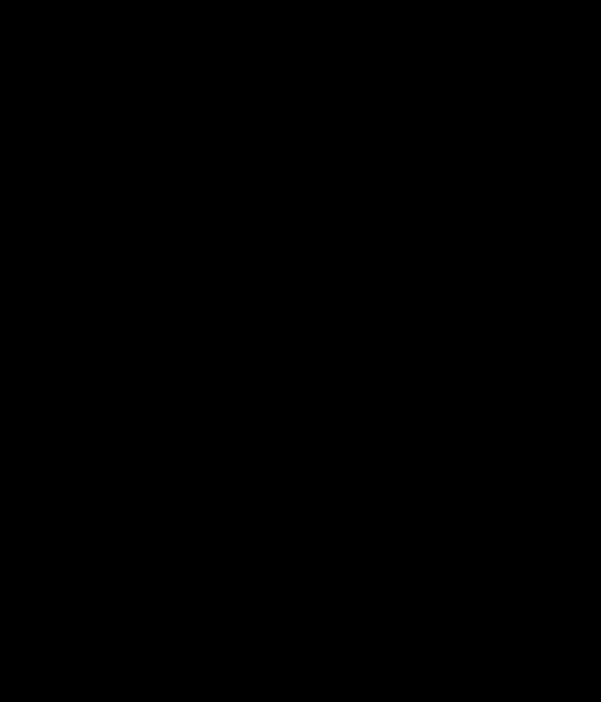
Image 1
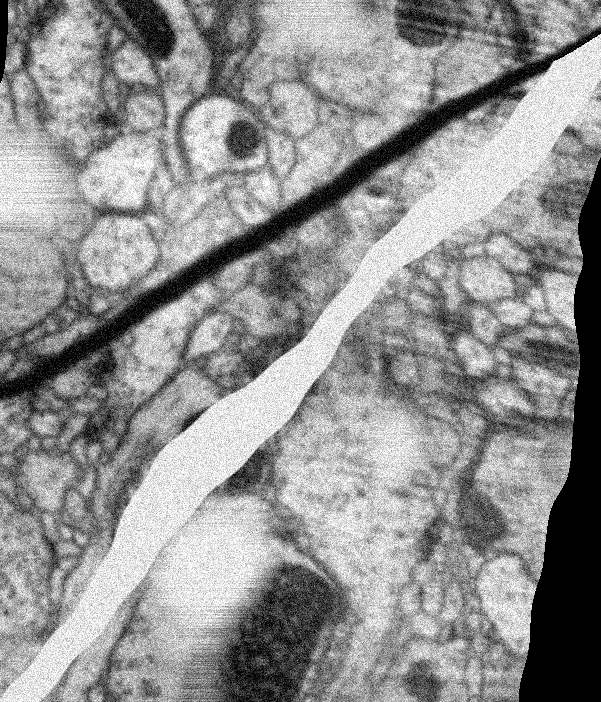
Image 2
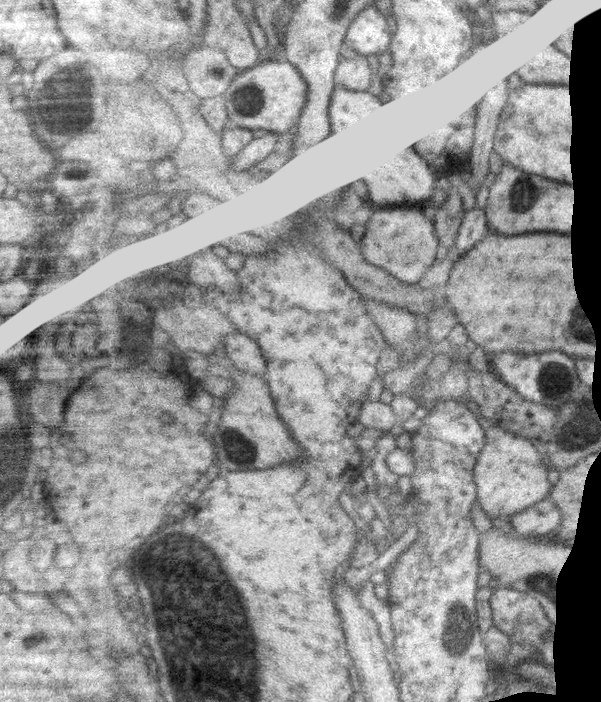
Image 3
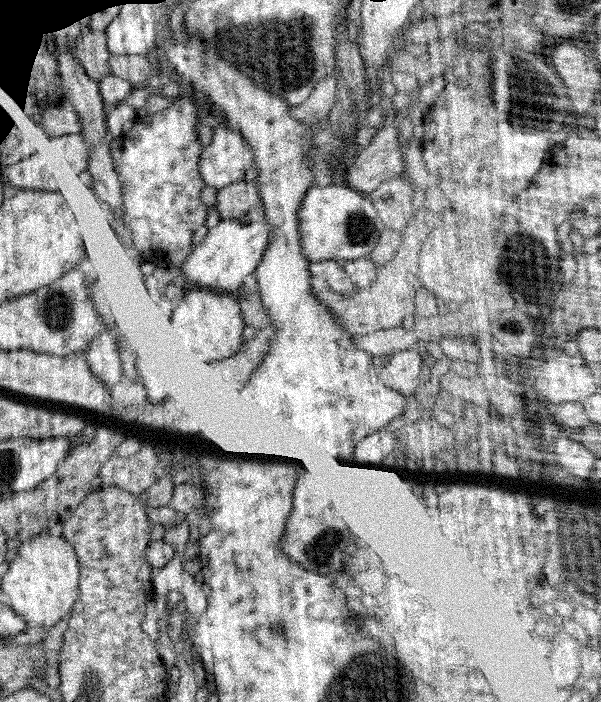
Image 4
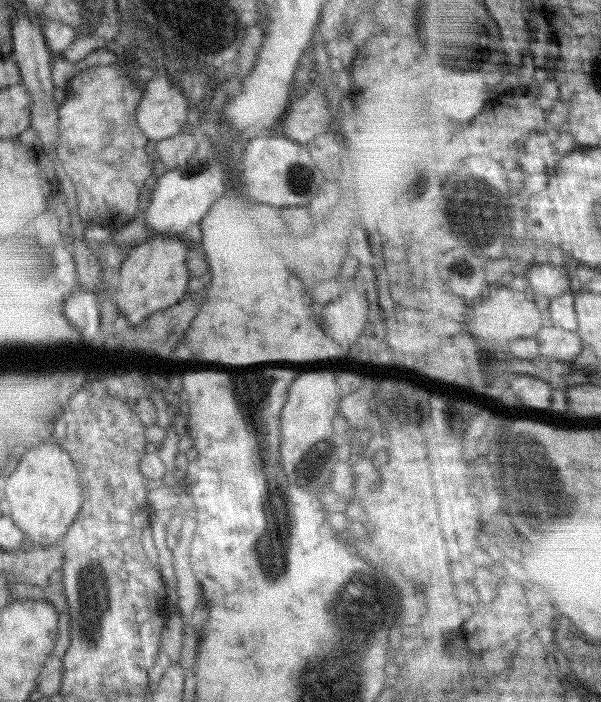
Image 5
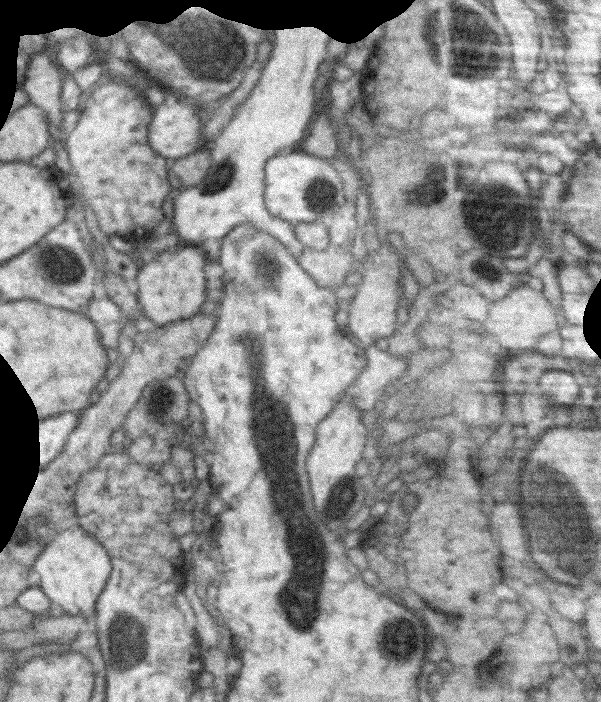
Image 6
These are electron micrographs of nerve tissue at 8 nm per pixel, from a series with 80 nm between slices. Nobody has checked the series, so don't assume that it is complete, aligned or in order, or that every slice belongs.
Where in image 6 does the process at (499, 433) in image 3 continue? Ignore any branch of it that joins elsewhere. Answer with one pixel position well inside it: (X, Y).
(73, 569)

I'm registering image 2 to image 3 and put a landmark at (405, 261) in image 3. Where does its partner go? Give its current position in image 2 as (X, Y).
(109, 262)

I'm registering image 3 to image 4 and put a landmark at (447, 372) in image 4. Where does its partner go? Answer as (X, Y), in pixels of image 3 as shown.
(143, 232)

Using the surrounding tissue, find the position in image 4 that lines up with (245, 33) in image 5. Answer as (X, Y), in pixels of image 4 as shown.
(319, 77)

